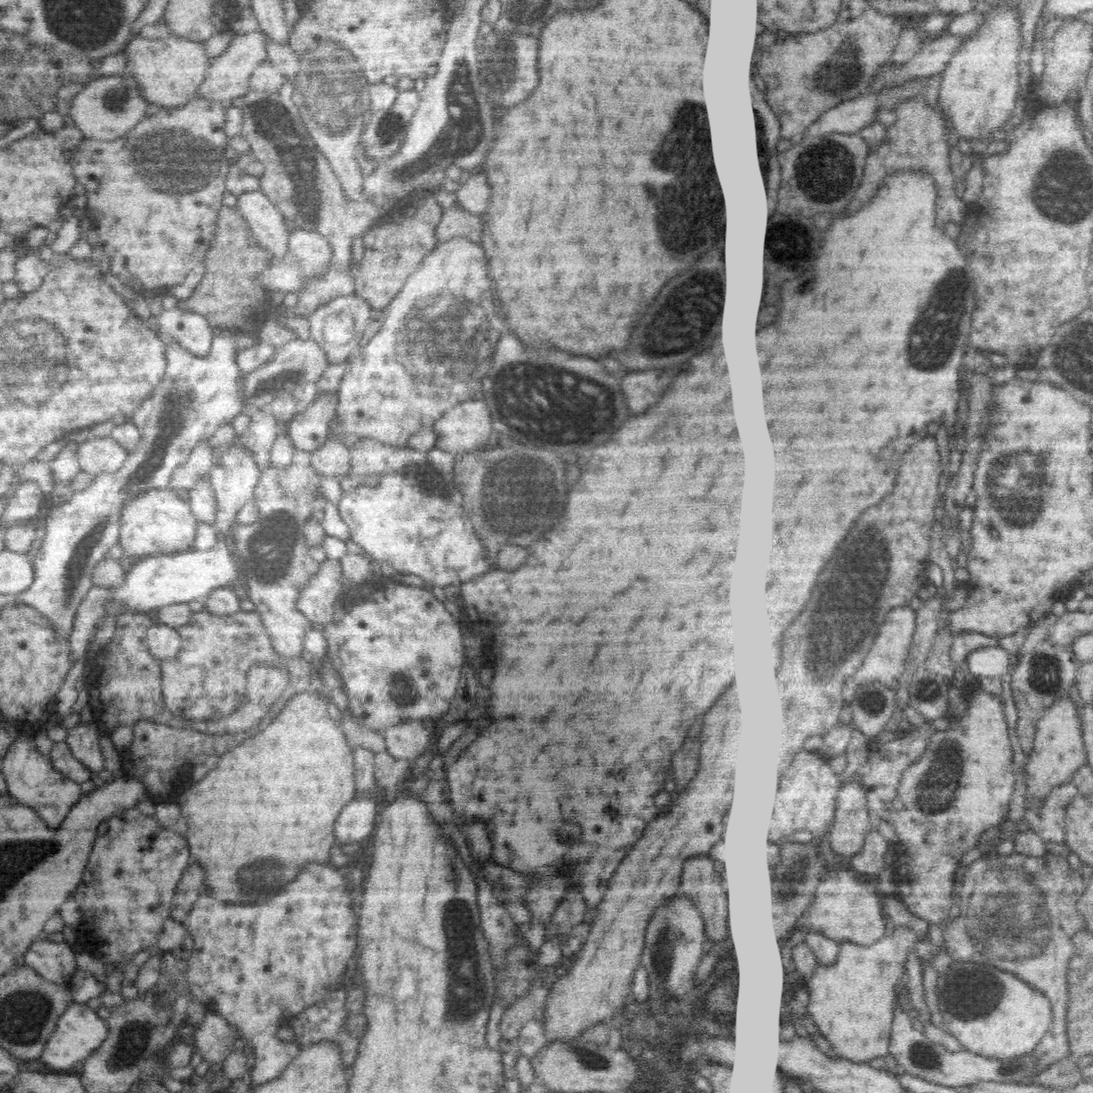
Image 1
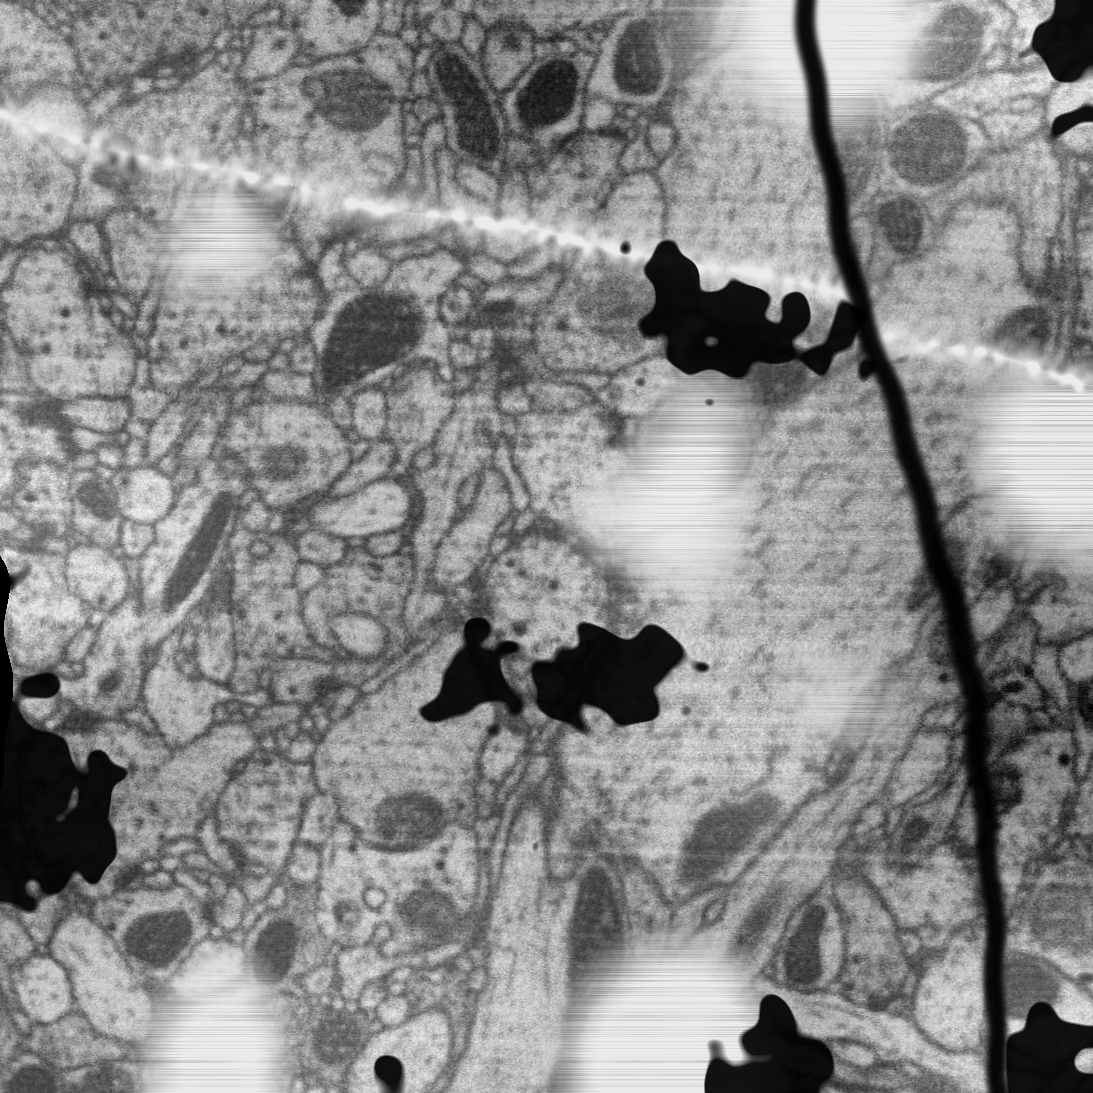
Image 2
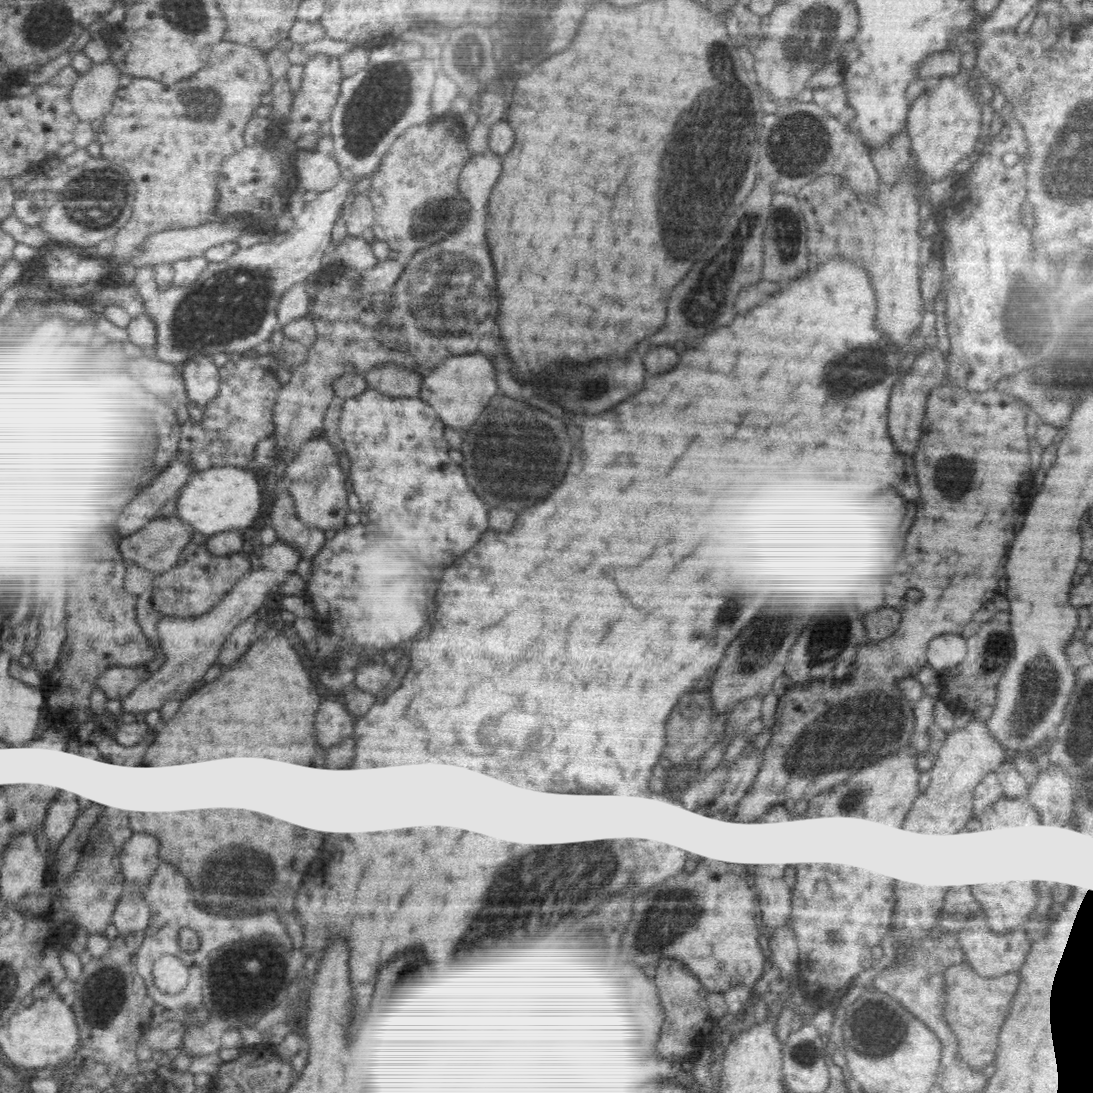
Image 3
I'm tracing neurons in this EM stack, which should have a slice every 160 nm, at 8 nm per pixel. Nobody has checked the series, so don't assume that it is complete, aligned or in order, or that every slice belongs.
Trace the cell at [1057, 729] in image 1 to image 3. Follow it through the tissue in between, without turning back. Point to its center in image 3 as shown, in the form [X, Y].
[935, 818]

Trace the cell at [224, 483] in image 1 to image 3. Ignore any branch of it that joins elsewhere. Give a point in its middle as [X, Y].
[146, 506]

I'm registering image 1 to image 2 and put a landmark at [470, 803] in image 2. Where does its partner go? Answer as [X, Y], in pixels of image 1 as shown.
[335, 852]

